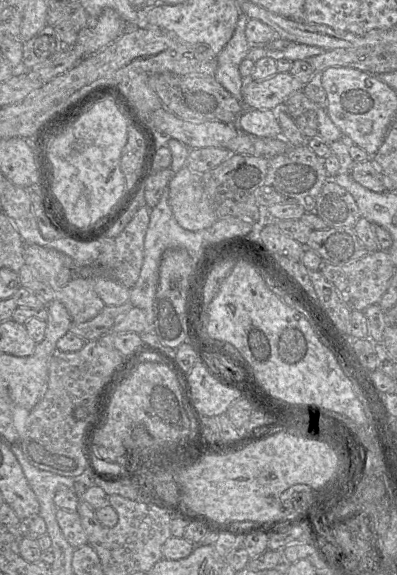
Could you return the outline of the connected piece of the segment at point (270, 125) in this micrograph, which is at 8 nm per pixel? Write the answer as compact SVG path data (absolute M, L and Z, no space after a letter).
M244 109L235 125L241 131L260 138L281 137L281 127L272 110Z

